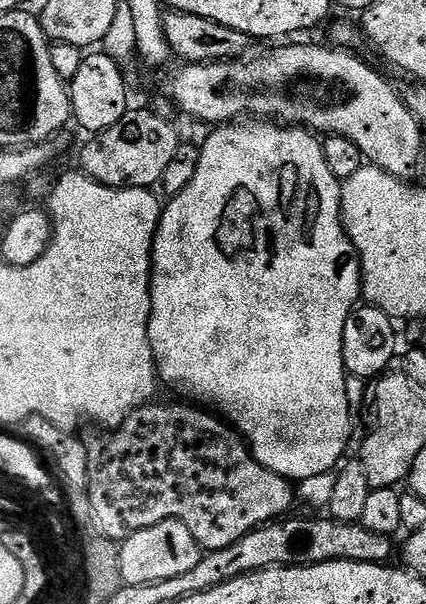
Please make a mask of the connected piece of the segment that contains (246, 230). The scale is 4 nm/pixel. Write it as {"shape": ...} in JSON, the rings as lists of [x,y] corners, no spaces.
{"shape":[[[233,121],[213,131],[216,132],[200,147],[198,173],[194,173],[190,185],[186,185],[182,193],[167,200],[160,212],[156,238],[152,240],[152,316],[148,322],[148,336],[156,360],[156,374],[163,386],[165,383],[184,398],[181,400],[211,409],[227,420],[244,438],[258,465],[270,469],[270,473],[299,481],[318,477],[318,473],[335,472],[349,454],[348,442],[352,439],[352,407],[348,404],[350,376],[344,370],[344,330],[350,313],[362,299],[360,256],[344,231],[340,217],[341,180],[336,179],[334,173],[330,173],[330,165],[326,165],[323,142],[299,125]]]}

